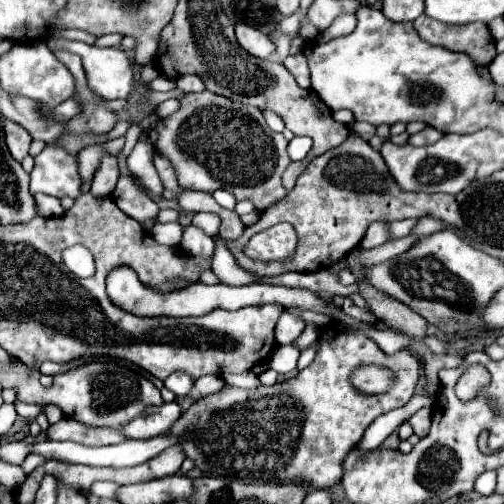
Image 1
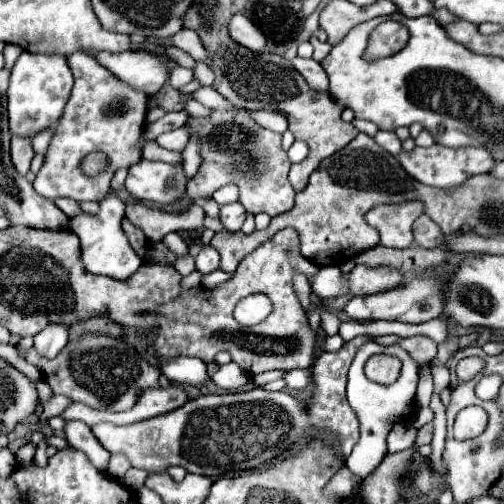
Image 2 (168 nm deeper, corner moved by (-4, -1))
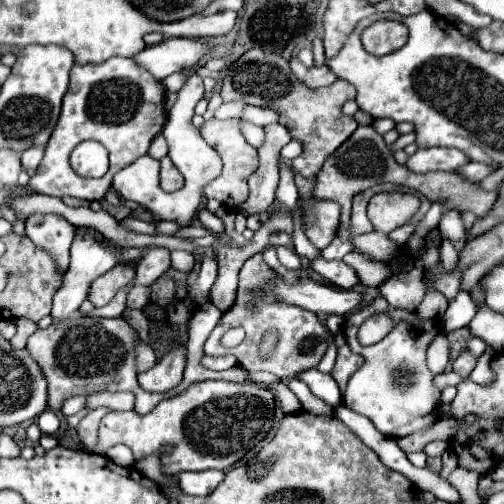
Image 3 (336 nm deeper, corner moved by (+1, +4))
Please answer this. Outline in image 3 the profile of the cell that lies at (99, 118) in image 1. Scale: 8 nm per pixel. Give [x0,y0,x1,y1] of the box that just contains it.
[30,58,166,200]

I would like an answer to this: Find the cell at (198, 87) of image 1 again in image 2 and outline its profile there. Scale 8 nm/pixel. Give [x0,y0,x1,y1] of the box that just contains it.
[193,65,215,85]

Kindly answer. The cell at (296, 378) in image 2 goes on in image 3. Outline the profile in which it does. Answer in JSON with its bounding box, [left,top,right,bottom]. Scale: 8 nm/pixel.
[300,368,342,408]

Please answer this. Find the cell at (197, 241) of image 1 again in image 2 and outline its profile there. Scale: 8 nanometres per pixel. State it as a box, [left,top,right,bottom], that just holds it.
[195,245,219,273]

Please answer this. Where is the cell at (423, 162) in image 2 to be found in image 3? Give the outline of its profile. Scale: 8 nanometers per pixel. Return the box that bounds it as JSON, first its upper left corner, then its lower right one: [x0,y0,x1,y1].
[406,148,466,172]

